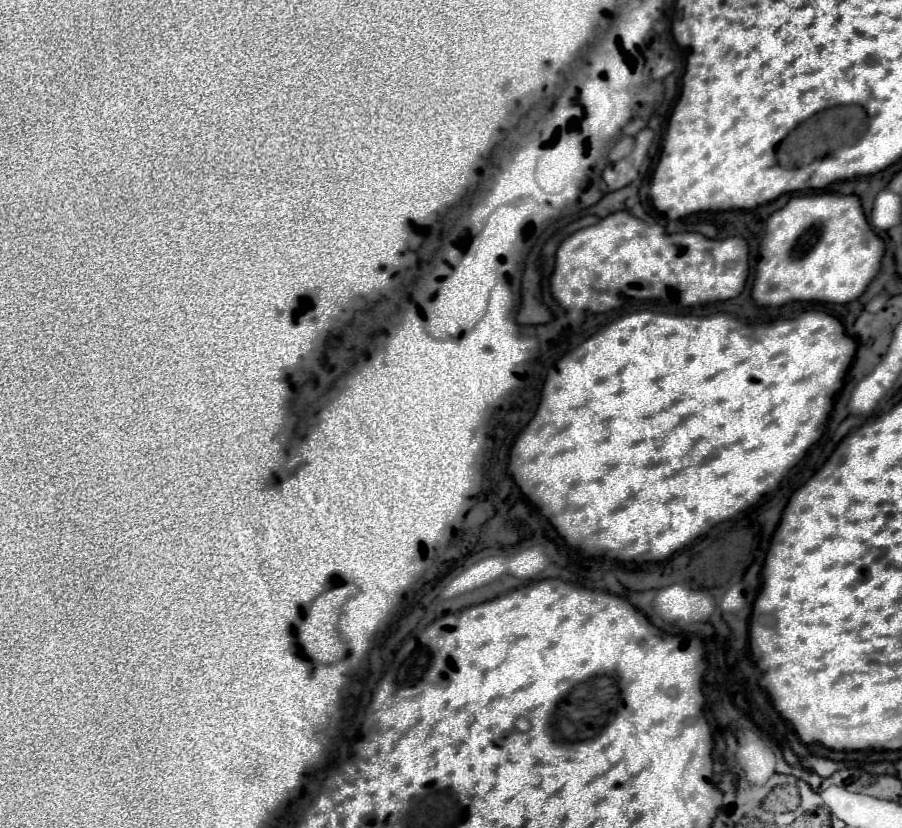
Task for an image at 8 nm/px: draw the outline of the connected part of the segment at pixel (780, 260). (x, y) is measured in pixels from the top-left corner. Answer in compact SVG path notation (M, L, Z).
M819 194L793 196L785 208L769 216L759 246L759 262L751 286L751 298L757 306L783 306L787 302L831 302L847 304L857 300L873 276L879 272L883 258L883 242L875 236L865 220L857 196Z

